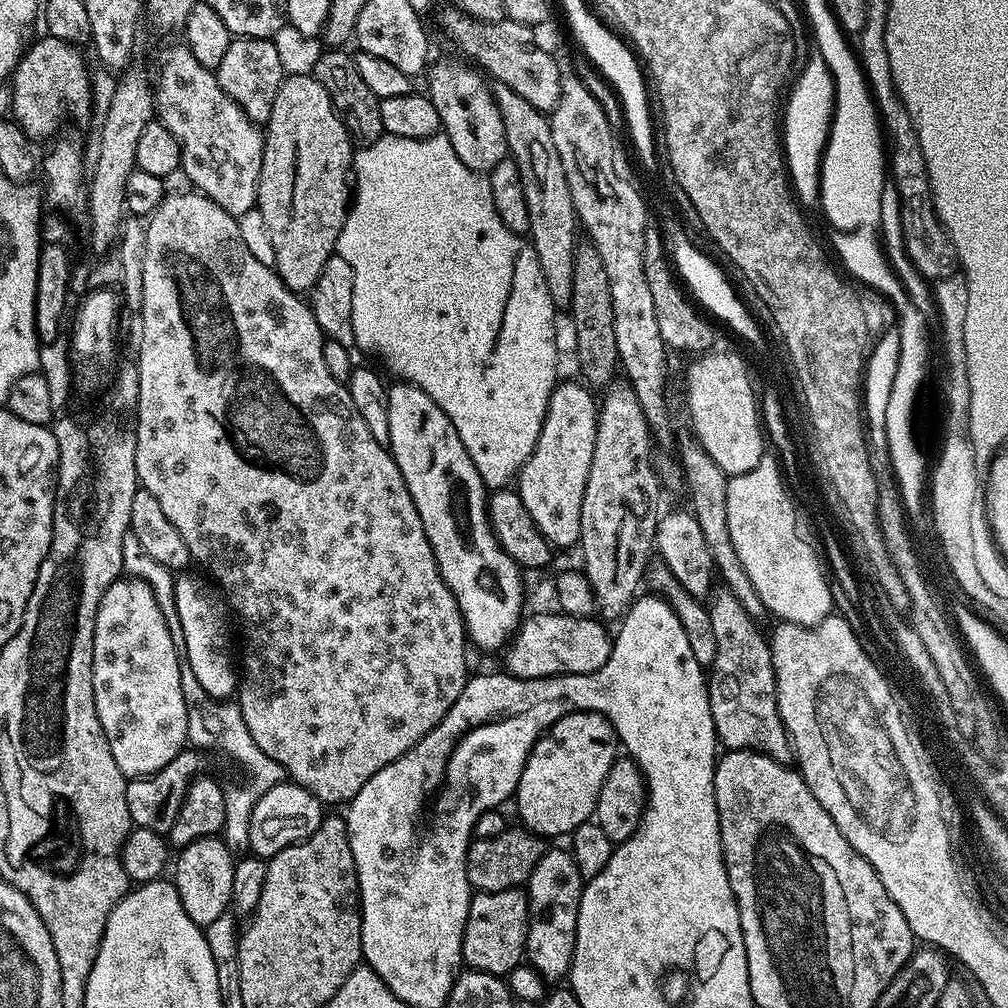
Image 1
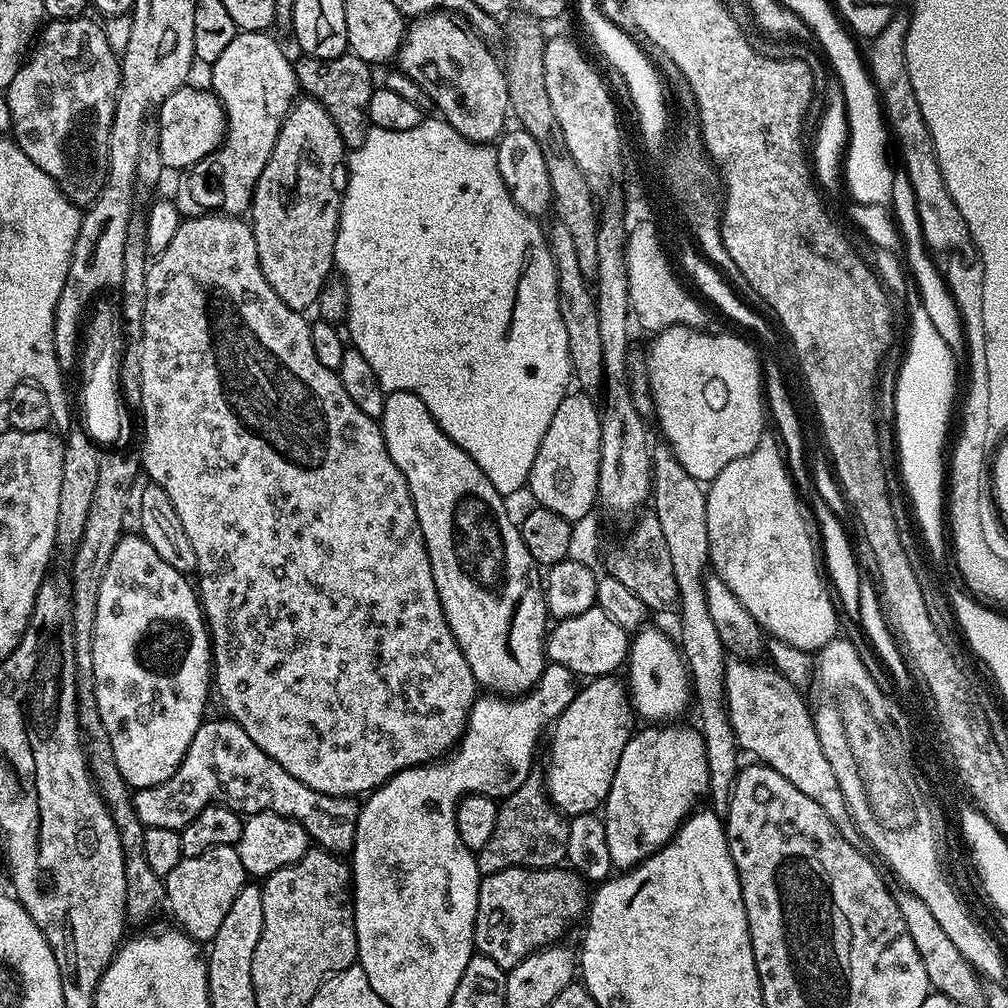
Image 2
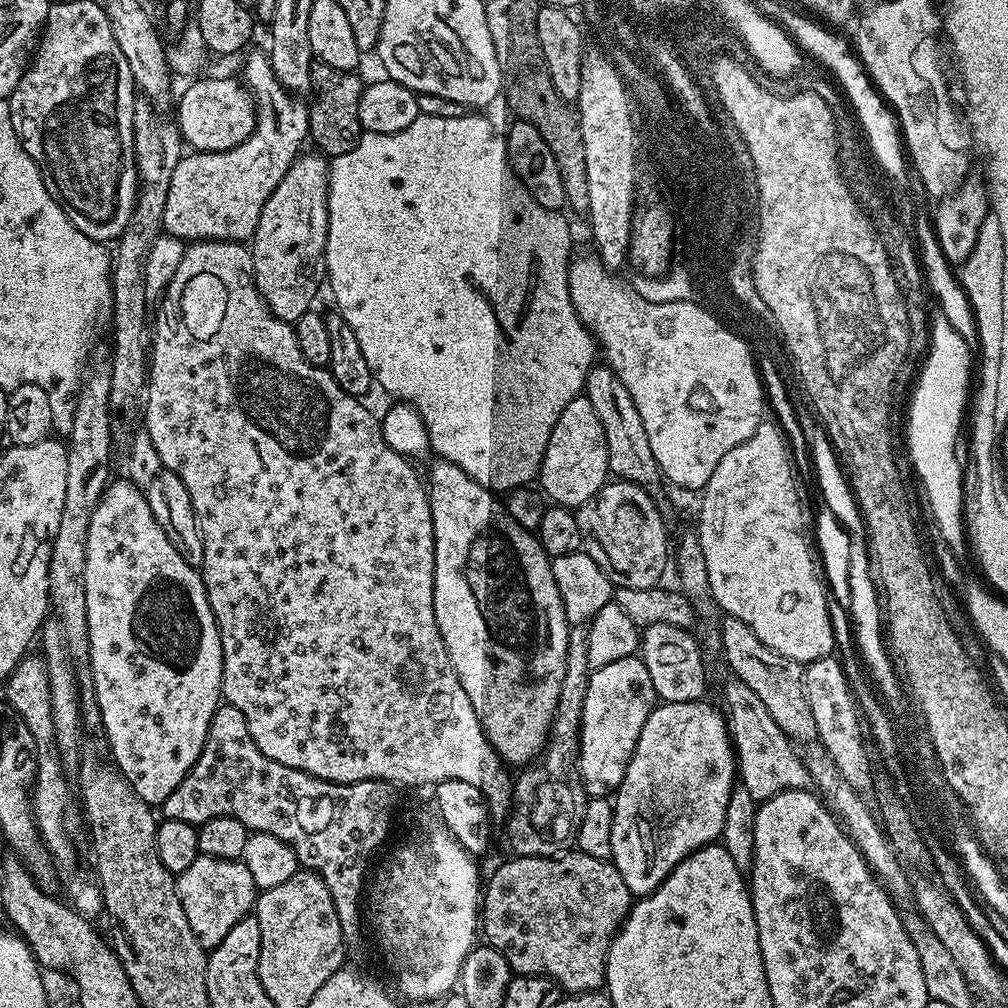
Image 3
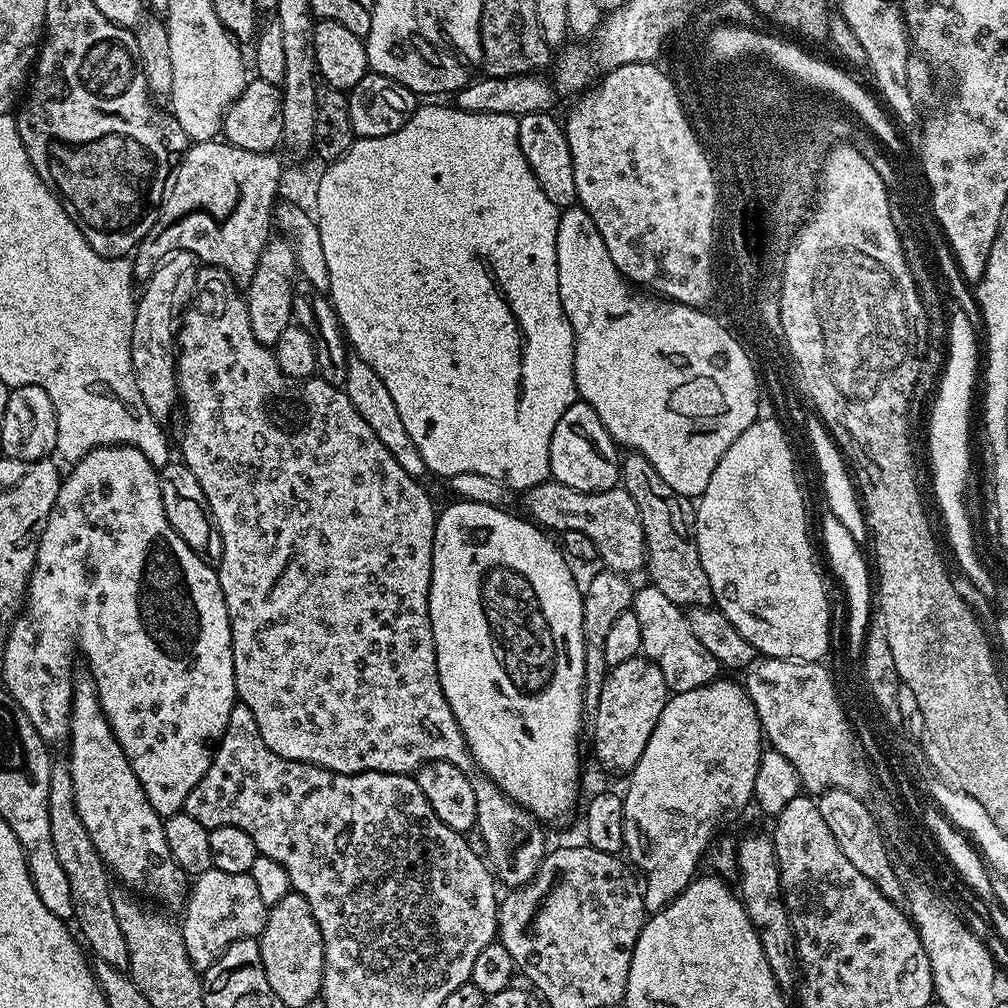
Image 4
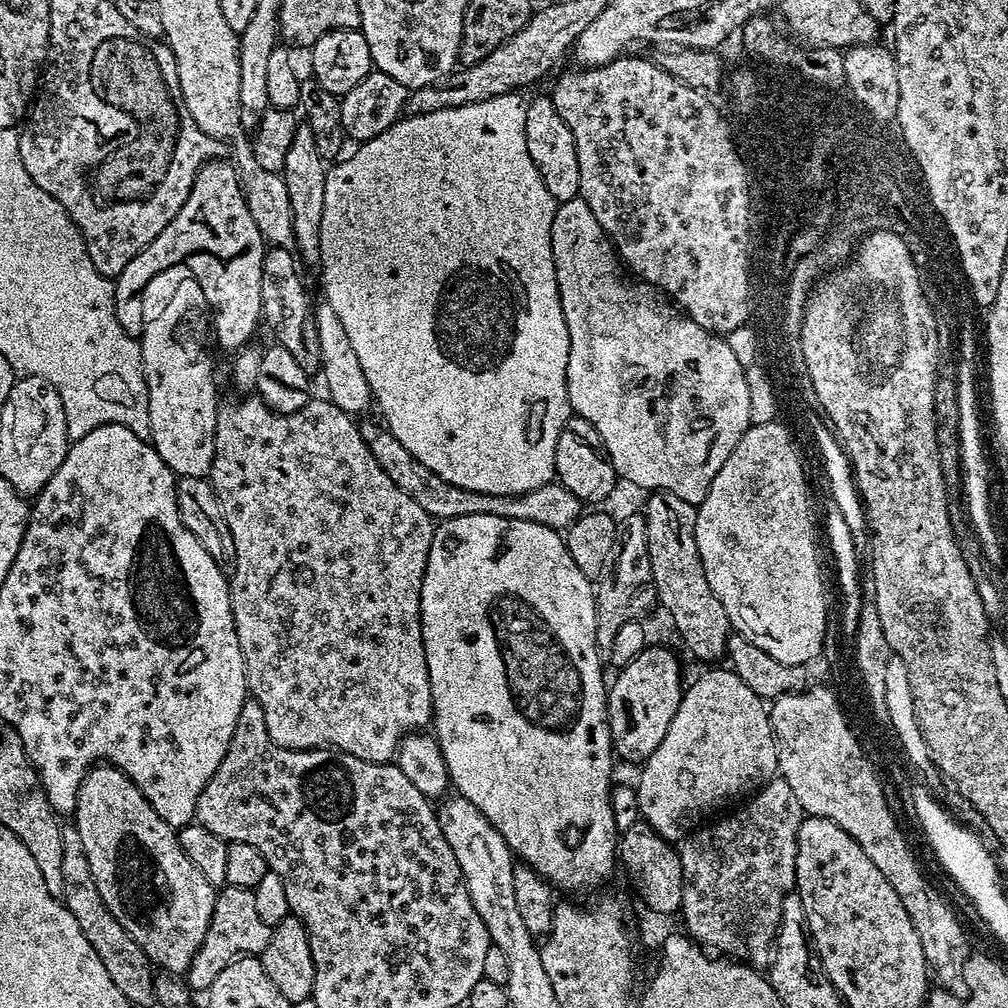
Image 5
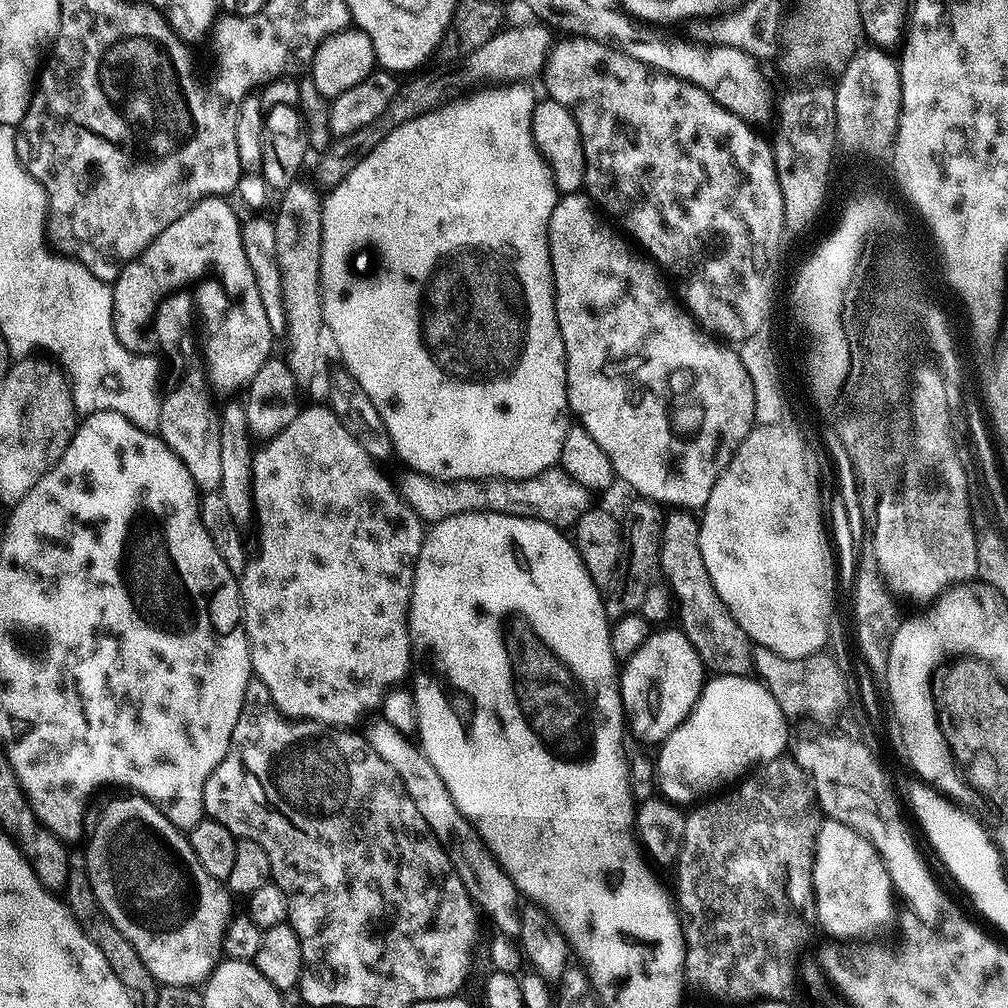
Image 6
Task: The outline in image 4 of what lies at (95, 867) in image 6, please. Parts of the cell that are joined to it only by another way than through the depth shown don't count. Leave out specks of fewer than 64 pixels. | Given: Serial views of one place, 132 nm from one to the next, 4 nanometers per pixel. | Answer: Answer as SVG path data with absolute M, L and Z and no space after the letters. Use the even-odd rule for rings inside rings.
M84 666L77 667L72 674L72 709L68 719L68 734L70 739L66 744L66 763L70 778L74 778L74 802L78 806L78 818L82 818L82 826L86 826L86 834L90 834L90 842L94 842L94 850L98 850L104 867L115 879L117 876L124 883L121 885L127 891L141 897L149 896L144 898L149 901L157 900L152 901L157 905L165 904L160 905L165 909L183 909L188 898L190 878L181 870L178 862L174 862L170 846L166 846L164 820L154 810L154 806L150 806L150 798L146 798L142 782L138 782L118 738L112 733L108 716L100 705L100 691L96 689L96 680Z

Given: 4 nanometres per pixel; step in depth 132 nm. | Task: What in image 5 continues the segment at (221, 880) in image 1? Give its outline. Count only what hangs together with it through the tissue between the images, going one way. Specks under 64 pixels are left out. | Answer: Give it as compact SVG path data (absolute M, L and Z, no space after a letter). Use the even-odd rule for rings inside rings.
M225 886L216 894L214 914L210 918L210 930L206 930L206 938L194 954L186 973L186 983L193 993L207 993L208 988L226 970L232 960L241 956L259 957L266 950L266 942L270 942L273 925L262 922L254 903L254 894L250 888L234 888Z

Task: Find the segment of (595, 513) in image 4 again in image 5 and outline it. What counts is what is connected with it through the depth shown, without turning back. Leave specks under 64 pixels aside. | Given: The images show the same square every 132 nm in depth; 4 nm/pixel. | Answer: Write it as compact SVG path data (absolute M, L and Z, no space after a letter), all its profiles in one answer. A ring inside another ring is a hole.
M368 418L359 421L360 433L366 446L370 446L370 452L374 454L374 458L378 458L378 464L382 466L382 470L386 470L390 482L394 482L398 490L410 494L410 498L414 498L414 502L418 502L418 506L422 506L422 510L426 510L426 514L433 521L462 518L466 514L494 514L502 518L525 520L547 528L566 530L582 514L582 501L570 494L570 490L566 490L566 486L559 482L538 486L538 490L530 490L520 496L491 496L478 490L454 486L446 482L446 478L438 478L434 470L422 466L422 462L418 462L418 458L414 458L414 454L410 454L410 450L406 450L406 446L402 446L402 442L398 442L398 438L394 438L391 430L379 419L366 419Z

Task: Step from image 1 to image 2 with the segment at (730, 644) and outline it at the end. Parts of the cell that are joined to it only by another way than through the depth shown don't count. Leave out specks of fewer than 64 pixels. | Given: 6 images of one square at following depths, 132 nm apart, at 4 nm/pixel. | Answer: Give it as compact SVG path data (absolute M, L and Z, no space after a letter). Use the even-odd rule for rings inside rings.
M732 658L728 660L724 671L724 697L728 707L728 721L736 735L737 744L759 763L767 764L769 768L782 774L786 782L794 782L794 786L798 786L798 790L802 790L806 798L818 802L818 806L826 810L826 818L834 822L834 826L843 834L846 842L859 845L861 843L860 831L852 820L850 810L846 806L846 798L838 786L838 780L834 778L834 770L831 769L830 762L826 759L826 753L822 750L822 742L818 742L818 732L812 722L810 704L805 693L788 682L779 670L772 667L771 663L760 663L756 660Z

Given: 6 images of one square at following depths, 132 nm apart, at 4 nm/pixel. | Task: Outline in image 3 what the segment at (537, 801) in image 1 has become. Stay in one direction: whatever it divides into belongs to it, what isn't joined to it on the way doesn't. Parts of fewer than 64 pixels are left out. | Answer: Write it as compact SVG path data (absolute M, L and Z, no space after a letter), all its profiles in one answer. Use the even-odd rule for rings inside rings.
M639 655L618 658L618 662L610 662L606 666L589 671L586 703L582 705L579 762L580 780L584 783L584 790L589 797L608 798L620 787L630 758L638 746L638 734L642 734L642 726L646 726L646 718L650 718L657 703L654 682L650 682L650 670L646 670L646 662L641 660Z

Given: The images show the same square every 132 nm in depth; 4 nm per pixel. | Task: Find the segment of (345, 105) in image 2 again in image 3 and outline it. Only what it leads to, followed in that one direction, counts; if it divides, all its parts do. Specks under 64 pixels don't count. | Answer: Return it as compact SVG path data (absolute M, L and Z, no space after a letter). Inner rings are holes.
M313 63L310 70L310 99L308 106L308 134L311 143L316 143L325 157L341 156L354 146L362 135L358 122L358 102L366 87L365 81L359 80L356 72L334 70L334 66Z

